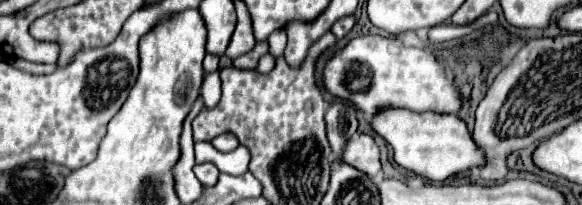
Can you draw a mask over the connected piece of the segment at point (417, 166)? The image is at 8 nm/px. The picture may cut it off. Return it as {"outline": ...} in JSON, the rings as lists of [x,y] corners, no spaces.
{"outline":[[[388,108],[372,118],[372,128],[380,136],[384,136],[386,142],[394,148],[394,160],[402,168],[412,170],[428,180],[442,182],[454,174],[462,174],[472,168],[484,166],[484,150],[478,144],[474,144],[466,122],[456,114]]]}

